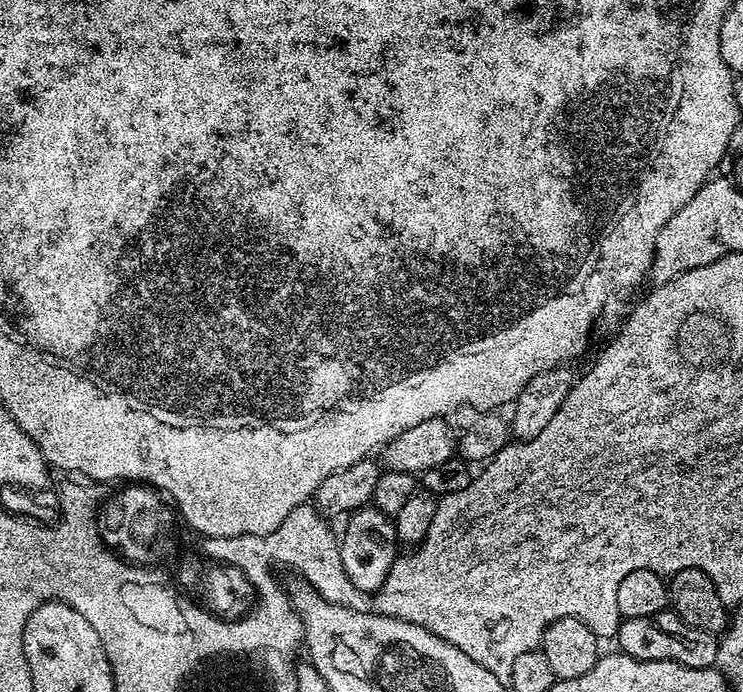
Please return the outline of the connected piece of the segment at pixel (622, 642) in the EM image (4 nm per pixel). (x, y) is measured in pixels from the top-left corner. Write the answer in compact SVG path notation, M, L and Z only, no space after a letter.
M671 610L650 614L646 618L621 619L620 629L614 637L614 644L619 651L630 658L658 662L669 660L691 668L711 668L715 665L716 655L720 649L717 637L706 630L698 630Z

